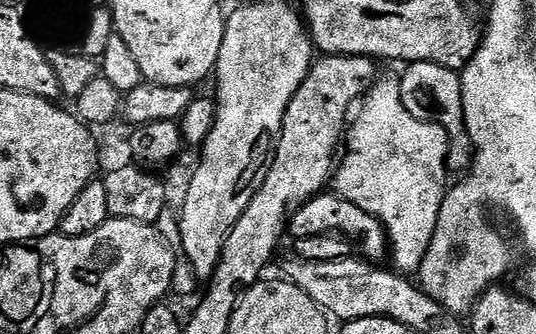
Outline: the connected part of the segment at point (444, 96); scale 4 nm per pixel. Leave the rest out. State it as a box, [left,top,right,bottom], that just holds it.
[399,62,475,171]

